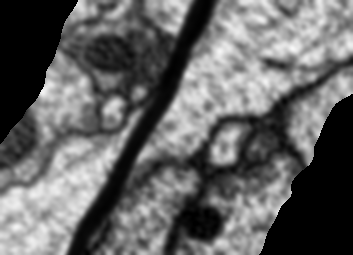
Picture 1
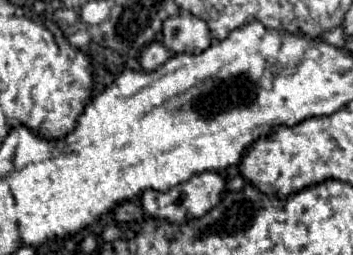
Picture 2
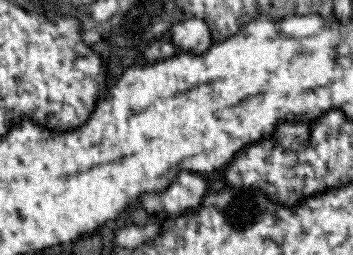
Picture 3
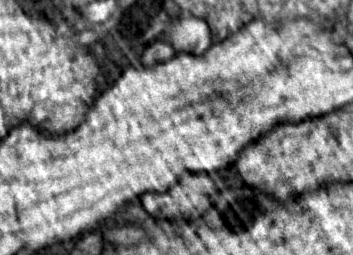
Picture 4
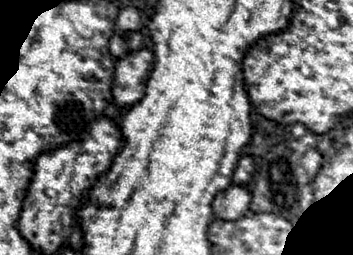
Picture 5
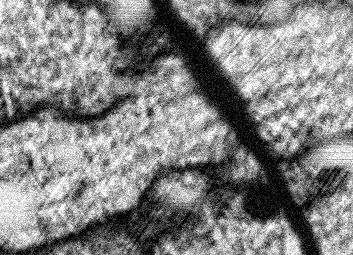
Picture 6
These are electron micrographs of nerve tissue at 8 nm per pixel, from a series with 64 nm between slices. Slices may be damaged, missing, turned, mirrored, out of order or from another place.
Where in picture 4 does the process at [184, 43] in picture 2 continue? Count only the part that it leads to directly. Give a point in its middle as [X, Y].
[189, 35]

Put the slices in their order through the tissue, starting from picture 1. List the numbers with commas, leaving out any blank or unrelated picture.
1, 6, 5, 3, 4, 2

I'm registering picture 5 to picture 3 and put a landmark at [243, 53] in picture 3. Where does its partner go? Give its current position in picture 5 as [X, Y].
[186, 227]

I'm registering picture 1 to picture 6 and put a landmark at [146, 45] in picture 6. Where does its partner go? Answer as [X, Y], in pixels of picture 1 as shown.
[162, 58]

